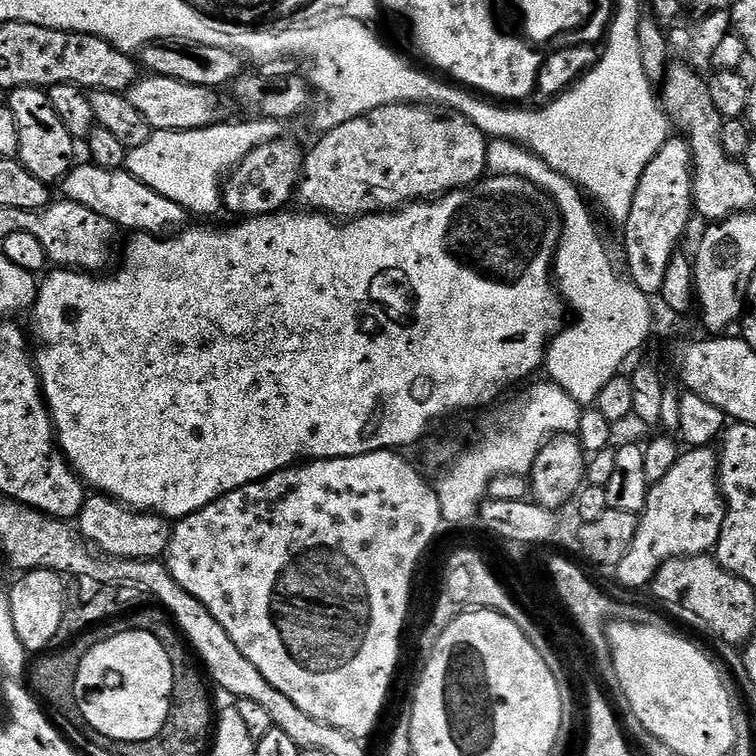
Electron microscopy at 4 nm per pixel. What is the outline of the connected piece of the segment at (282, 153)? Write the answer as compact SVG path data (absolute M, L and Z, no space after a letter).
M277 138L250 150L239 166L233 168L225 179L222 189L222 204L236 218L269 216L271 212L287 209L298 192L300 175L304 169L306 152L292 140Z

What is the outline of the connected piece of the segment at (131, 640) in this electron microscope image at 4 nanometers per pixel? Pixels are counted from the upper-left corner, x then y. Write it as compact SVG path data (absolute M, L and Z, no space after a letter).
M126 630L114 638L106 638L106 642L98 642L98 646L82 658L82 666L78 666L74 682L76 712L98 735L104 736L105 741L142 742L154 738L162 730L170 714L173 686L174 670L170 666L170 654L166 654L162 642L149 632Z

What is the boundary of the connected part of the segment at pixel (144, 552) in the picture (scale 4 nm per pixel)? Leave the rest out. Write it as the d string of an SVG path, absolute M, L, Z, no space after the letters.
M92 494L85 499L78 527L84 539L103 555L127 560L161 559L172 537L172 524L165 517L135 511L103 494Z

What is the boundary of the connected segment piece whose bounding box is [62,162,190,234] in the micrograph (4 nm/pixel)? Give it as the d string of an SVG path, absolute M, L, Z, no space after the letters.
M80 162L64 177L62 187L64 187L63 199L73 200L78 206L86 206L86 210L94 210L94 214L102 214L102 218L116 225L117 229L124 231L125 228L128 234L172 234L183 229L190 220L189 213L185 212L182 206L170 202L170 198L162 198L158 190L146 186L124 168L106 170L91 162Z

